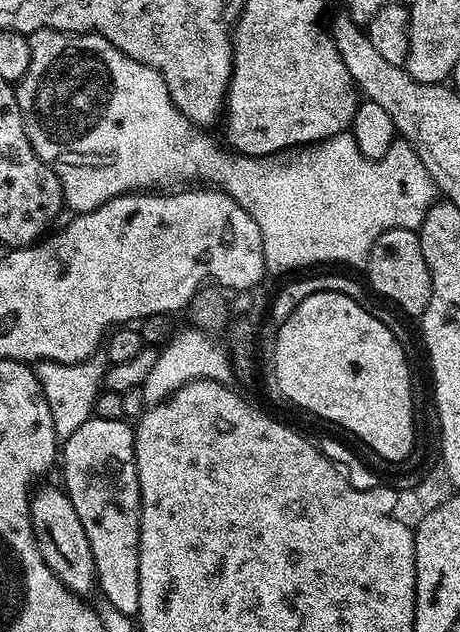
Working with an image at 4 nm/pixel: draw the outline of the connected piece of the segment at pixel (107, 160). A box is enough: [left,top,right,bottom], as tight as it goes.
[16,29,436,274]

